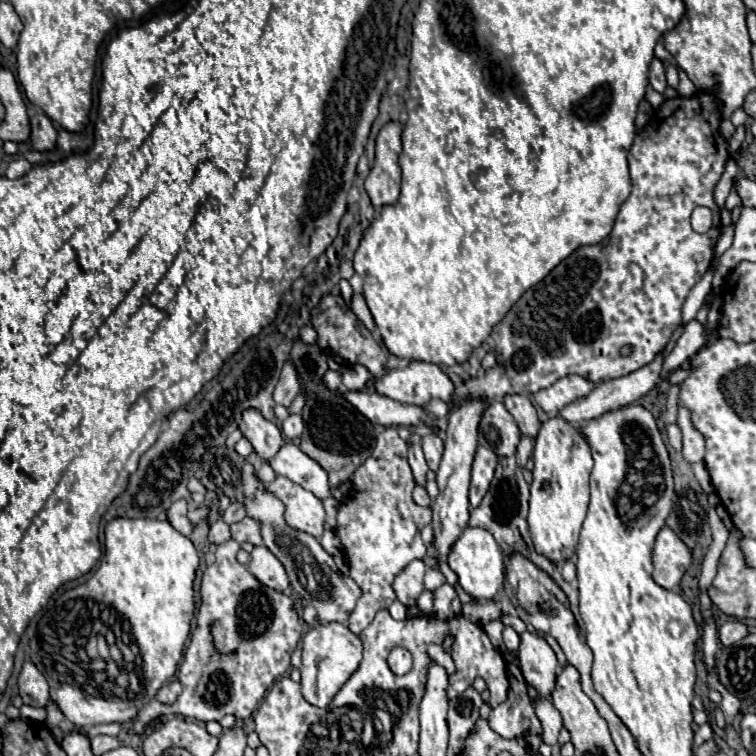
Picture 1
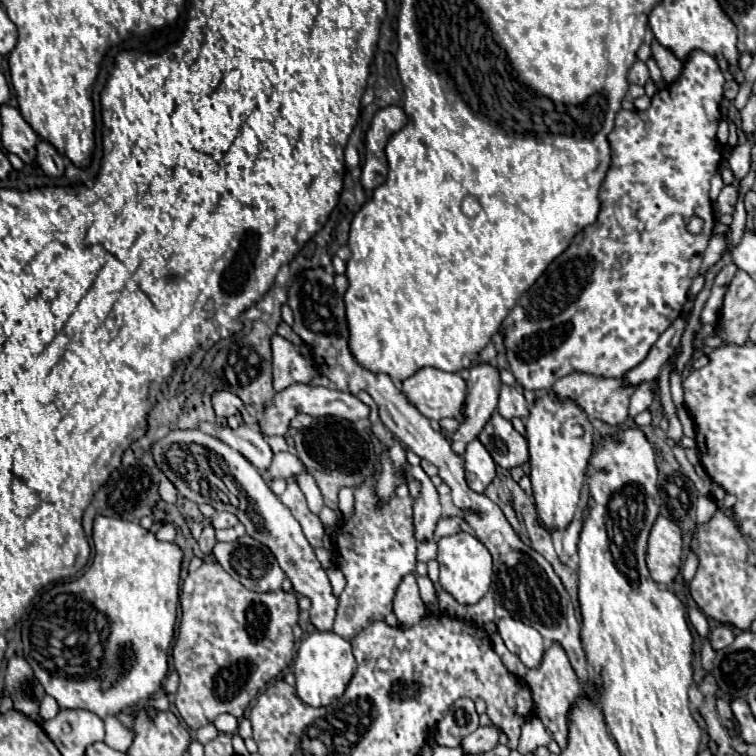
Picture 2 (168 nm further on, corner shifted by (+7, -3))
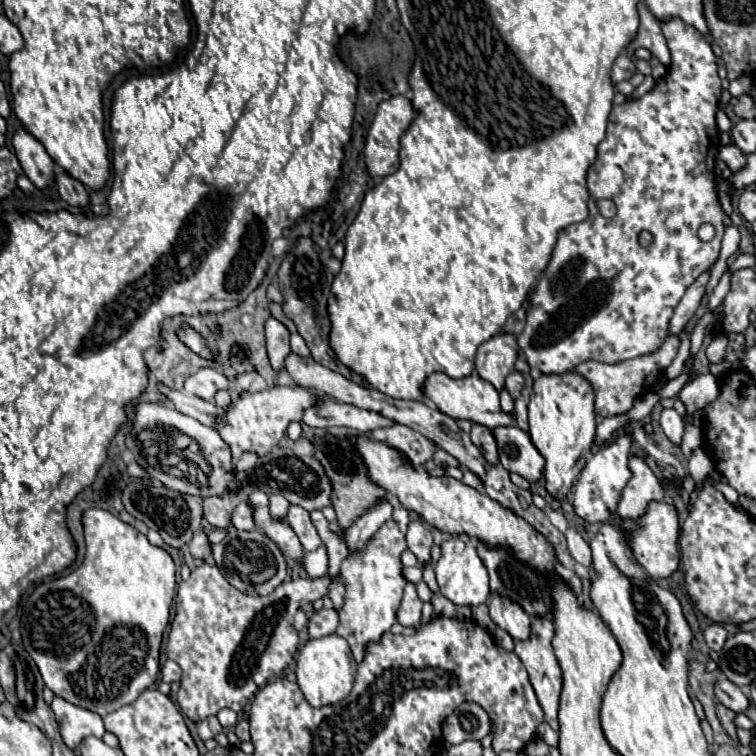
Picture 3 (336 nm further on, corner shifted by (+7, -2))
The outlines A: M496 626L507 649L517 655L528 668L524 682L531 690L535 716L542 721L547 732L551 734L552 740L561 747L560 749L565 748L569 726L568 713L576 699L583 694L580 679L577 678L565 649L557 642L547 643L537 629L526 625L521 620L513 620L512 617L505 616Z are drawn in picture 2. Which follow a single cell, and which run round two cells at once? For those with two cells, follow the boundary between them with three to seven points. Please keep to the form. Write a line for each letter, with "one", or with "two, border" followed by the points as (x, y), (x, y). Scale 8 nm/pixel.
A: two, border (547, 643), (540, 662), (535, 667), (528, 669)

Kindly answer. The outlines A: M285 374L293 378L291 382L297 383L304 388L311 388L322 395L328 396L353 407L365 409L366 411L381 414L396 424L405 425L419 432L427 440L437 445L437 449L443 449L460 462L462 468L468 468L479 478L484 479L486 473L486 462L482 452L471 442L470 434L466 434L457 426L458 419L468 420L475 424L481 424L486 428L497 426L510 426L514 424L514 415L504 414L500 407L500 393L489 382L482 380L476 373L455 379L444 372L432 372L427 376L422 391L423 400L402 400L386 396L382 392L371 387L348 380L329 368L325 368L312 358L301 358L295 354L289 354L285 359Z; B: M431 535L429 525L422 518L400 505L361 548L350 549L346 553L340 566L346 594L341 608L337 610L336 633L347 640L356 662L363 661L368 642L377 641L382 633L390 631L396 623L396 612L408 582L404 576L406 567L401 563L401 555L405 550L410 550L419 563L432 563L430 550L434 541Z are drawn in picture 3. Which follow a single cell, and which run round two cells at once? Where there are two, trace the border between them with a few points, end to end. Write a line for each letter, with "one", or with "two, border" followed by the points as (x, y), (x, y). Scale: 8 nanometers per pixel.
A: two, border (423, 400), (428, 401), (455, 421)
B: two, border (413, 514), (405, 534), (408, 549)

